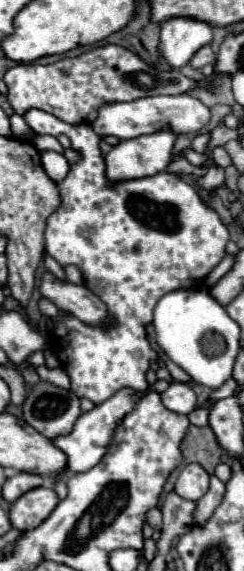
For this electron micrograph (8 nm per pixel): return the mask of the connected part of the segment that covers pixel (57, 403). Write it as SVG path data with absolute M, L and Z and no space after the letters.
M39 381L23 401L23 419L47 439L69 435L79 419L79 397L71 389Z

